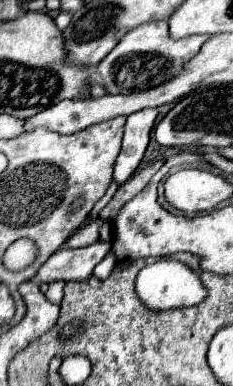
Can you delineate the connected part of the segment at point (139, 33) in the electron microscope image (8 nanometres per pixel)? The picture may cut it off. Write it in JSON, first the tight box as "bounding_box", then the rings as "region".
{"bounding_box":[96,20,210,94],"region":[[[162,20],[148,22],[128,32],[118,42],[118,46],[98,64],[96,70],[110,94],[130,94],[130,92],[154,88],[170,80],[170,76],[182,72],[182,66],[200,52],[202,44],[208,38],[210,36],[188,36],[182,40],[174,40],[170,38],[166,22]]]}

